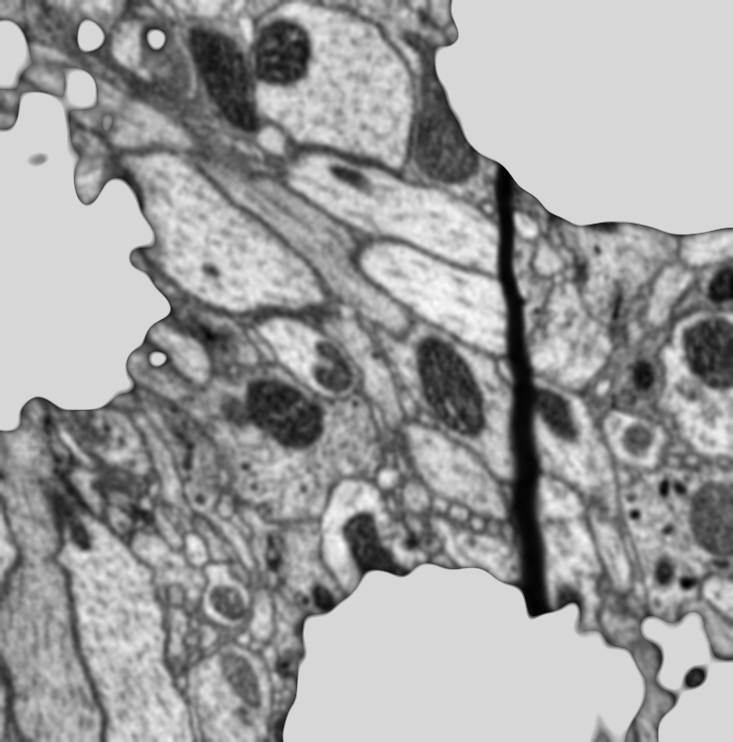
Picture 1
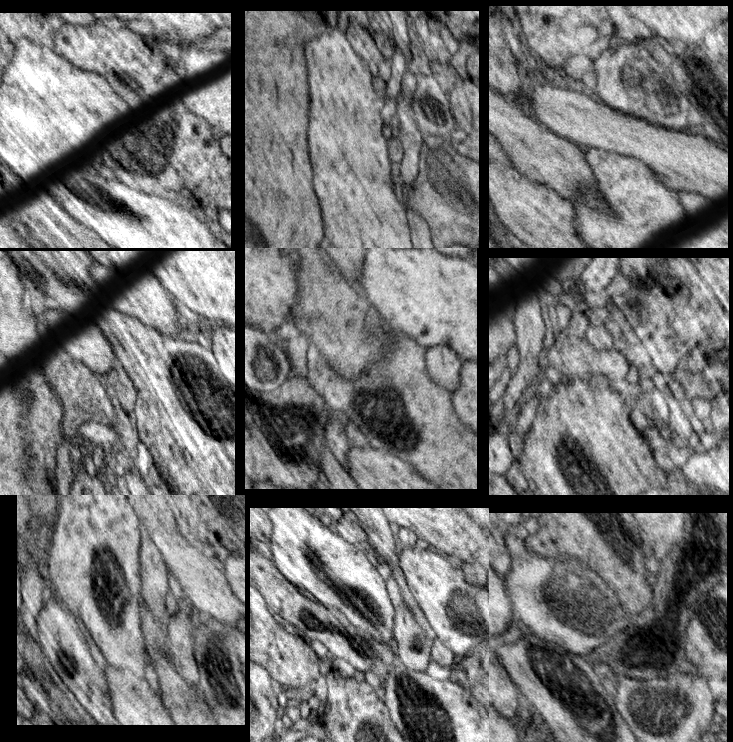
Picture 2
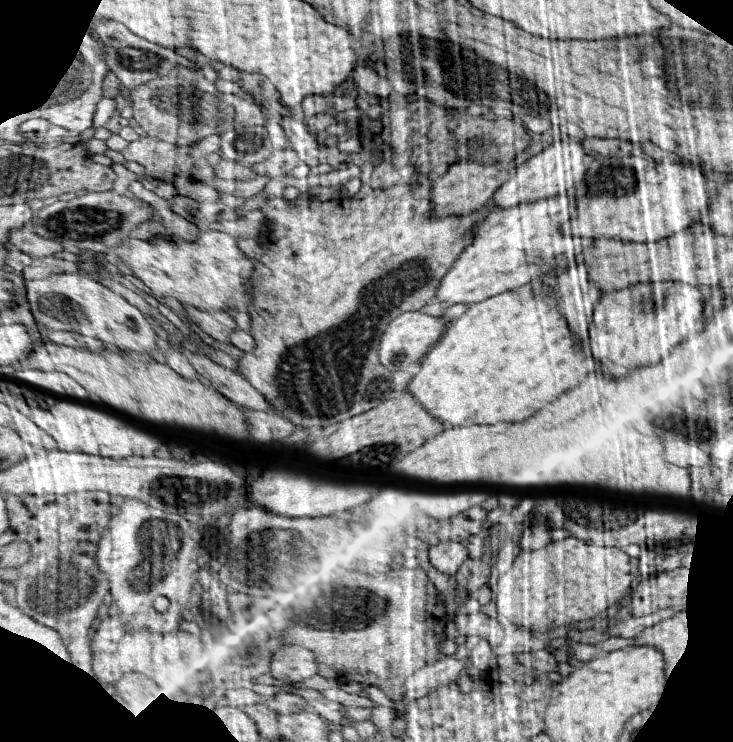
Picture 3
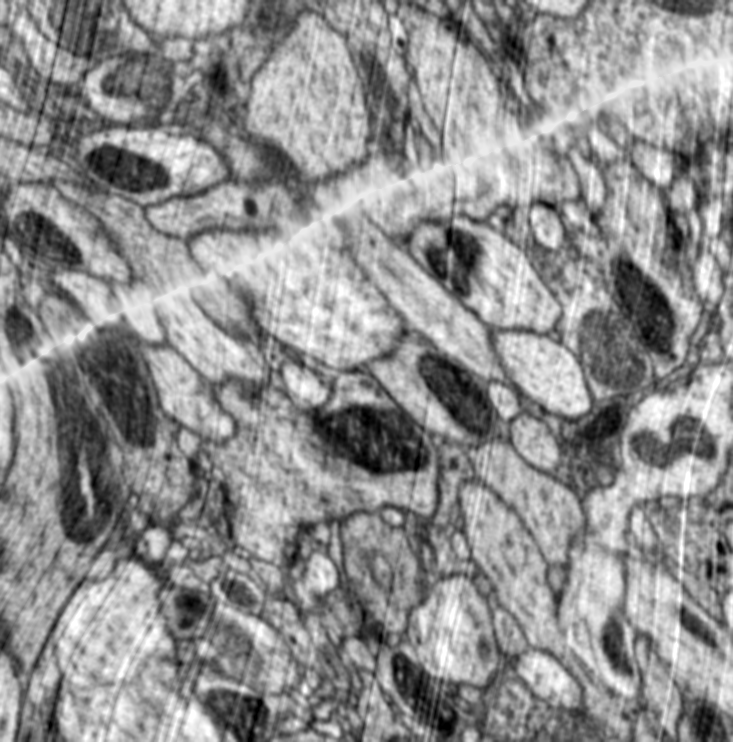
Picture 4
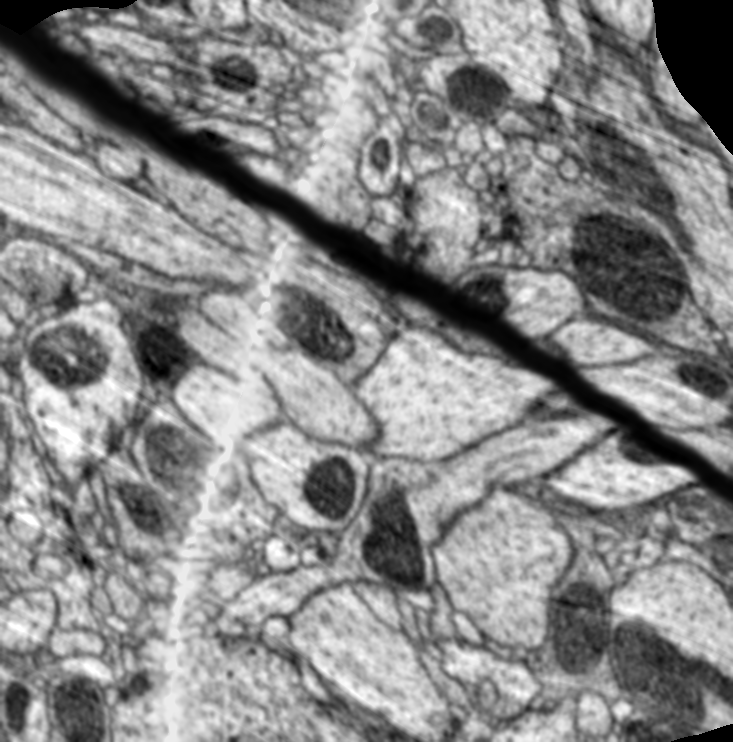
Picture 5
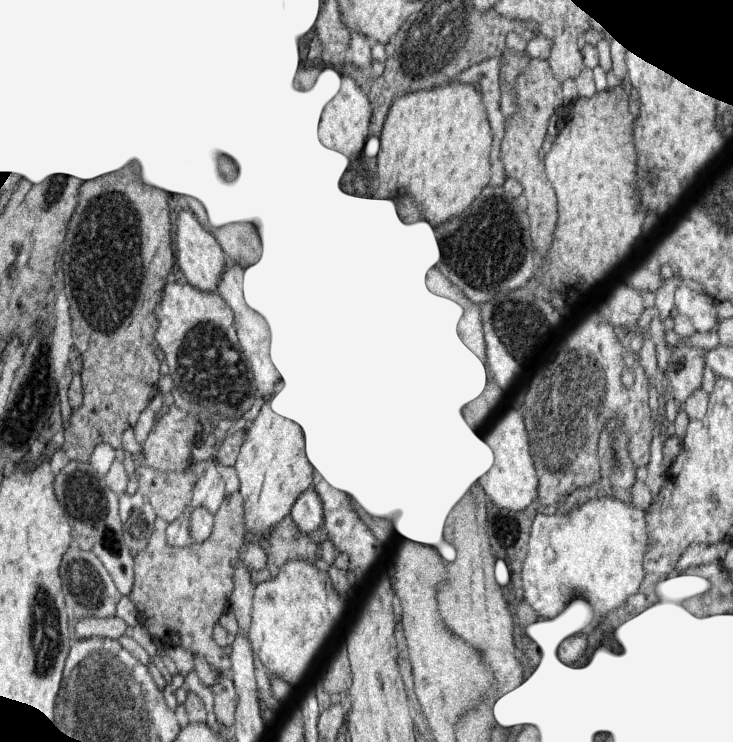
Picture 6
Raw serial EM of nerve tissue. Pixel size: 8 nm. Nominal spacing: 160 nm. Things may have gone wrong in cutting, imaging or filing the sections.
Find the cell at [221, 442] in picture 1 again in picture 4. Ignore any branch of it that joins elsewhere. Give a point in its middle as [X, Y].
[275, 483]

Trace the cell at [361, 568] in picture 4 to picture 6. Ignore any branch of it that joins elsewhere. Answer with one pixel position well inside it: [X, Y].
[180, 594]

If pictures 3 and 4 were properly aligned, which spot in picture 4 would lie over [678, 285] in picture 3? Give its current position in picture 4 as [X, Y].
[82, 155]

